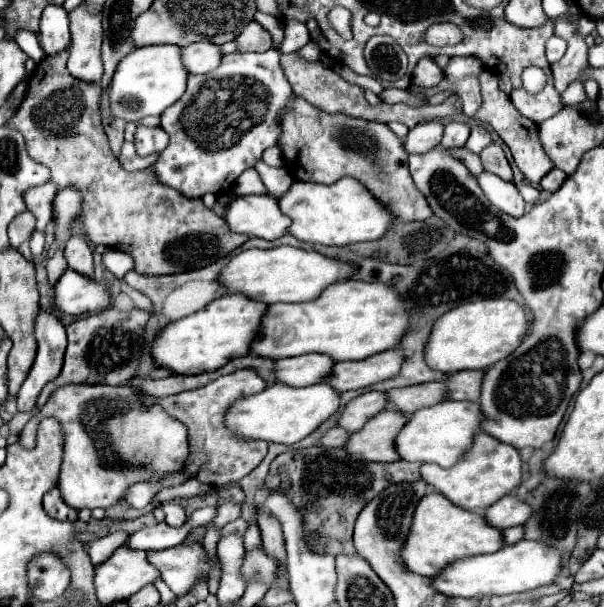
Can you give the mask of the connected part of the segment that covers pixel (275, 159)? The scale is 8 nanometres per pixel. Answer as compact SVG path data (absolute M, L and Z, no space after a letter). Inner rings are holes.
M277 145L269 147L262 155L262 160L272 167L283 167L283 155Z

